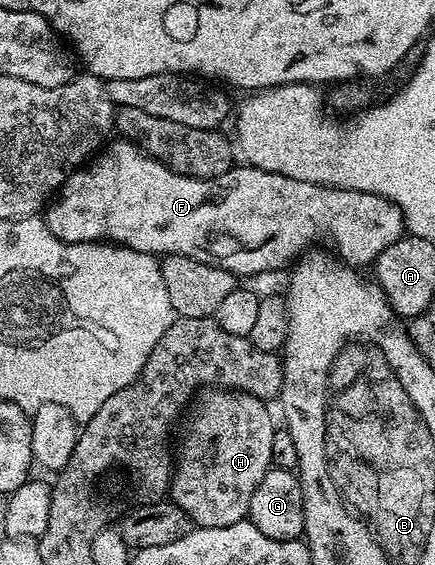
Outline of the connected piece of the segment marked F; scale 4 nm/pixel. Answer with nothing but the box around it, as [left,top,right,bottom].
[46,138,405,278]

